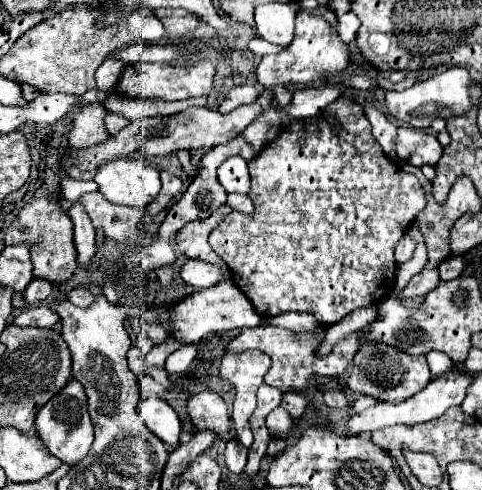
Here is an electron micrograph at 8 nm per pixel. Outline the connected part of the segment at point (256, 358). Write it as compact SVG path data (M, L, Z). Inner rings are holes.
M248 350L244 354L226 354L220 366L220 378L234 386L236 392L232 410L234 436L246 448L250 448L254 442L248 418L256 408L256 390L260 388L262 378L270 370L270 366L270 356L260 350Z

